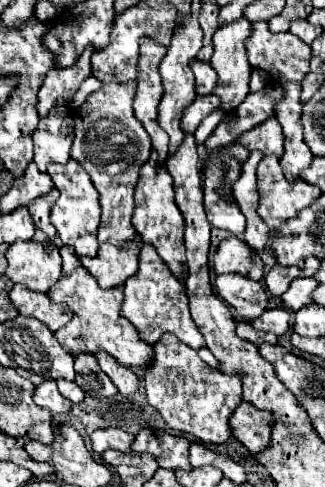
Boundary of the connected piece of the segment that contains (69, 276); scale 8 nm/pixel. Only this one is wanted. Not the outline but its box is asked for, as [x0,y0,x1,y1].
[47,247,153,369]

